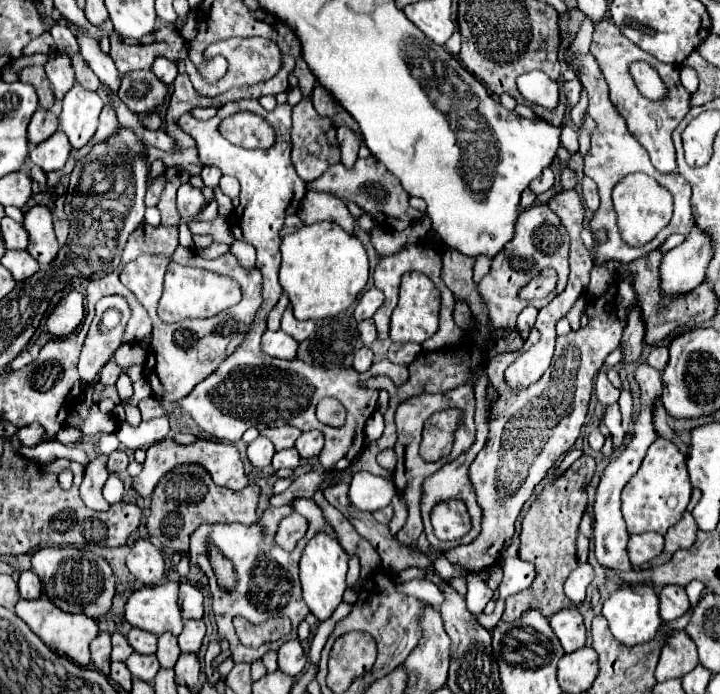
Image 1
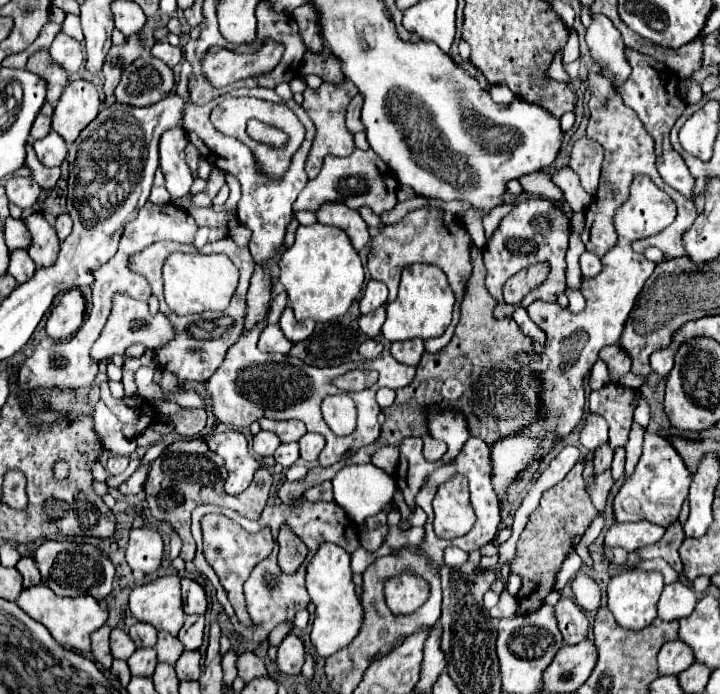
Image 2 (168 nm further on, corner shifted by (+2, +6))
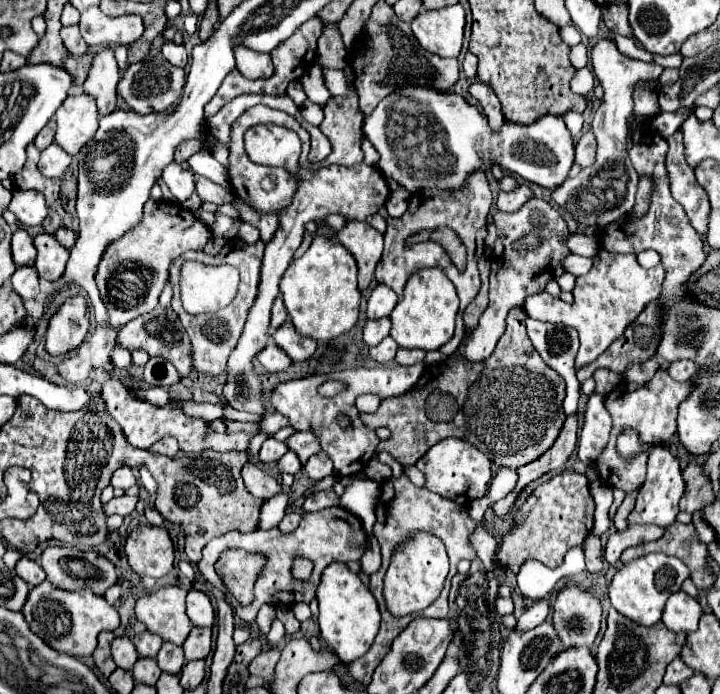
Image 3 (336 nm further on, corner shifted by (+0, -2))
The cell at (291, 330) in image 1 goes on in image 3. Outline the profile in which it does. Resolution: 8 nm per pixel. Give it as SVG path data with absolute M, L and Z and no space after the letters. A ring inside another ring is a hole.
M288 320L278 330L274 330L272 340L276 342L278 348L282 348L288 354L288 358L292 362L304 362L316 350L316 342L314 340L304 340L304 336L300 336L292 328L292 324L288 324Z

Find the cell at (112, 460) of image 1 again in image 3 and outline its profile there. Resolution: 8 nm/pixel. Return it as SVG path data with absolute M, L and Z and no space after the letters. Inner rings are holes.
M122 466L122 468L118 468L118 470L112 474L112 486L114 486L114 488L128 490L128 488L134 486L136 482L138 482L138 480L136 480L132 468L128 468L128 466Z

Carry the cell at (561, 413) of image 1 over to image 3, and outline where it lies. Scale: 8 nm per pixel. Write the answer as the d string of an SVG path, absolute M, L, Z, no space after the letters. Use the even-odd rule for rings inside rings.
M600 250L600 256L594 258L594 266L588 274L576 278L576 288L572 290L574 302L566 304L548 292L530 294L524 300L524 310L530 318L554 322L554 324L572 324L580 332L580 350L576 356L576 368L594 362L608 346L624 334L624 328L632 324L638 314L660 296L664 282L662 264L646 270L636 262L634 254L614 254Z

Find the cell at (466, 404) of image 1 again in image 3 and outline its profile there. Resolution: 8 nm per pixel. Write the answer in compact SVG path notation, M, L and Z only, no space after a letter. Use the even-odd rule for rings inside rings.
M446 438L434 444L416 464L416 468L426 476L426 488L444 498L466 496L468 492L486 492L486 486L492 478L490 460L476 450L472 444L460 438Z

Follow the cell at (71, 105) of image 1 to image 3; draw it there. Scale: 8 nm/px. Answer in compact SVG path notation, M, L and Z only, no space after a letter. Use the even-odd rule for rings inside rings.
M82 92L70 94L68 100L64 100L64 104L58 108L56 122L58 130L54 142L70 156L76 156L80 148L96 134L96 102L90 96L84 96Z

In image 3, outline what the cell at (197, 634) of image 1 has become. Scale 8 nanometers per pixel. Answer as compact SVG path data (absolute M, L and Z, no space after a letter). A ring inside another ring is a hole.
M194 628L184 642L186 660L204 660L212 648L212 630L210 628Z

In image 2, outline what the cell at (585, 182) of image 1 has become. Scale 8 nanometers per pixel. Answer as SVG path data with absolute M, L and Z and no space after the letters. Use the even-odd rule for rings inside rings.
M580 138L574 148L572 148L572 160L570 168L578 174L582 188L594 196L598 188L598 178L600 178L600 164L602 164L602 148L594 144L590 138Z

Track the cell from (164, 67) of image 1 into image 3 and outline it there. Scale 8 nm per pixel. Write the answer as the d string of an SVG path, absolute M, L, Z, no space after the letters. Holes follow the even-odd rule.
M166 42L164 46L162 46L162 54L164 54L164 58L170 62L170 64L174 64L174 66L186 66L186 62L188 62L188 52L186 52L186 48L184 48L184 44L174 44L174 42Z

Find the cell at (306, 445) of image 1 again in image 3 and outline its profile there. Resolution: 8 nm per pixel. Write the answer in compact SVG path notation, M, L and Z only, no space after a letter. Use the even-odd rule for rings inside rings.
M320 452L320 454L316 454L316 456L312 456L312 458L308 460L308 464L304 466L304 472L306 472L314 482L320 482L322 478L334 474L332 460L328 458L326 452Z

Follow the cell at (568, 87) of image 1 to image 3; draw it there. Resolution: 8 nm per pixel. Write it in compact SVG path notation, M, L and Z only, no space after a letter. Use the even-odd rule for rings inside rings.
M580 43L574 47L571 47L569 58L575 69L585 67L589 61L586 45L584 43Z

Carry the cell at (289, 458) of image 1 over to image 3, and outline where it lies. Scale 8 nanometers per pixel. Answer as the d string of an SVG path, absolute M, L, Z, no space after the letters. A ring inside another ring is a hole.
M288 450L288 452L278 460L278 470L280 470L282 474L284 474L284 472L296 474L296 472L300 472L300 468L302 468L302 464L300 464L298 456L296 456L292 450Z

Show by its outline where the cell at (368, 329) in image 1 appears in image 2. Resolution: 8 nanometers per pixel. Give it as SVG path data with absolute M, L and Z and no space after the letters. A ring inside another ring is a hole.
M376 308L374 312L370 312L366 316L360 316L360 330L368 338L378 338L384 320L386 320L386 310L384 308Z

